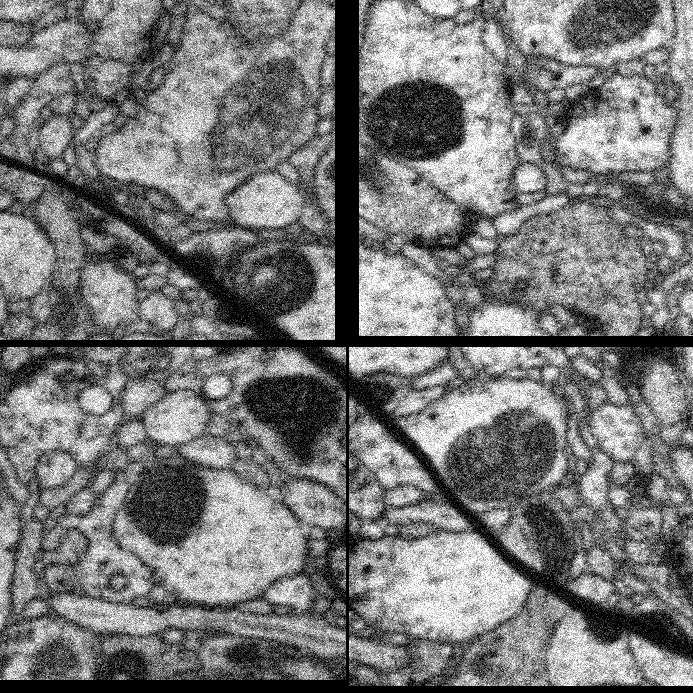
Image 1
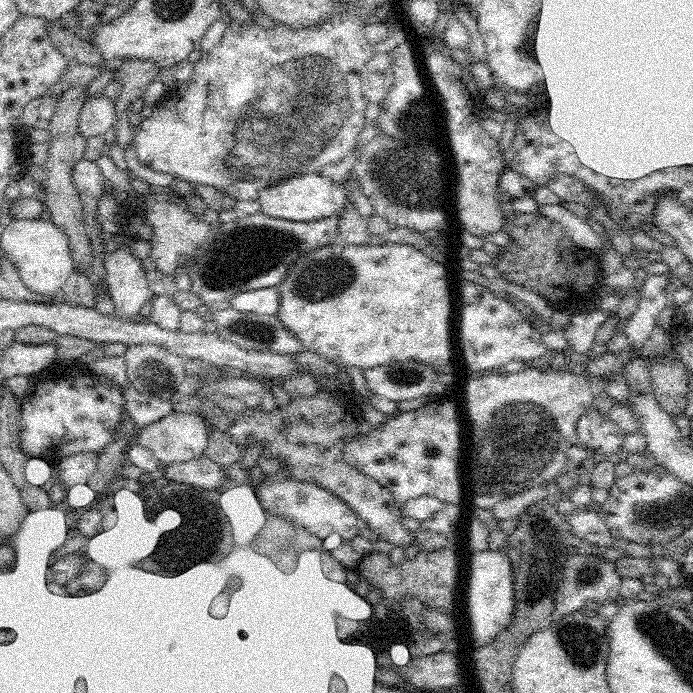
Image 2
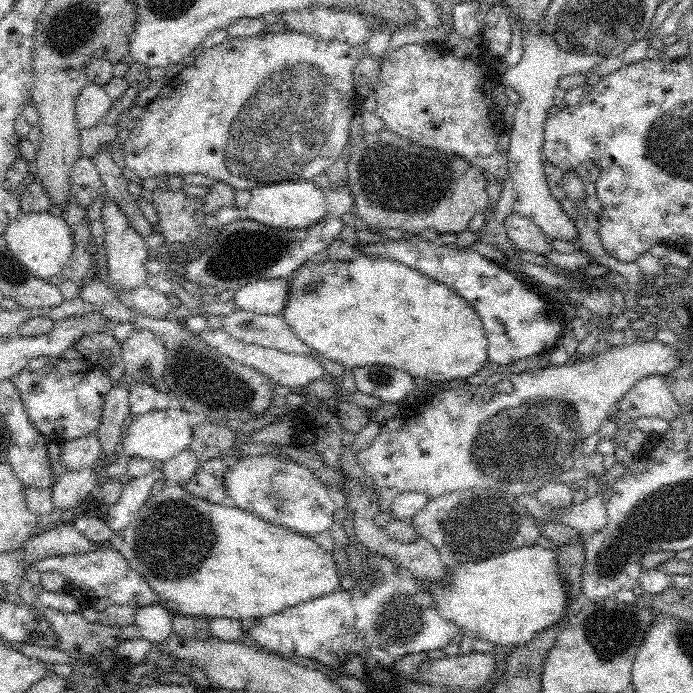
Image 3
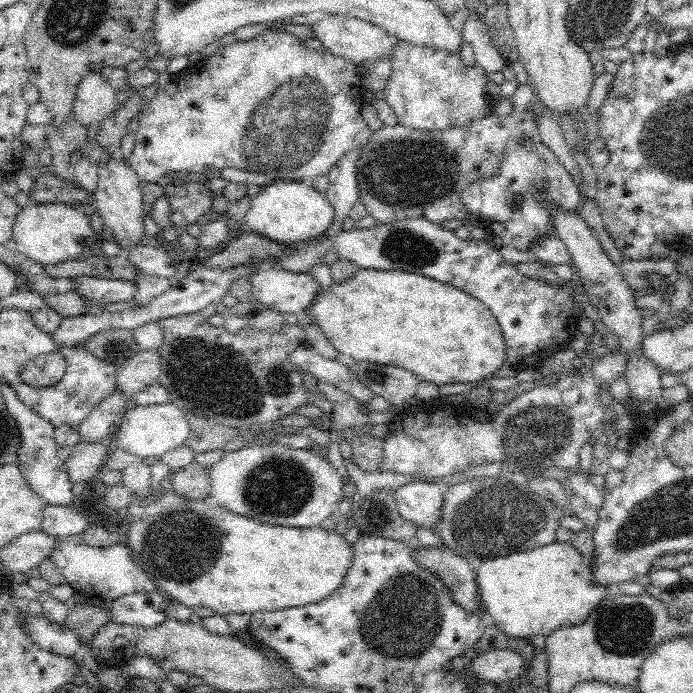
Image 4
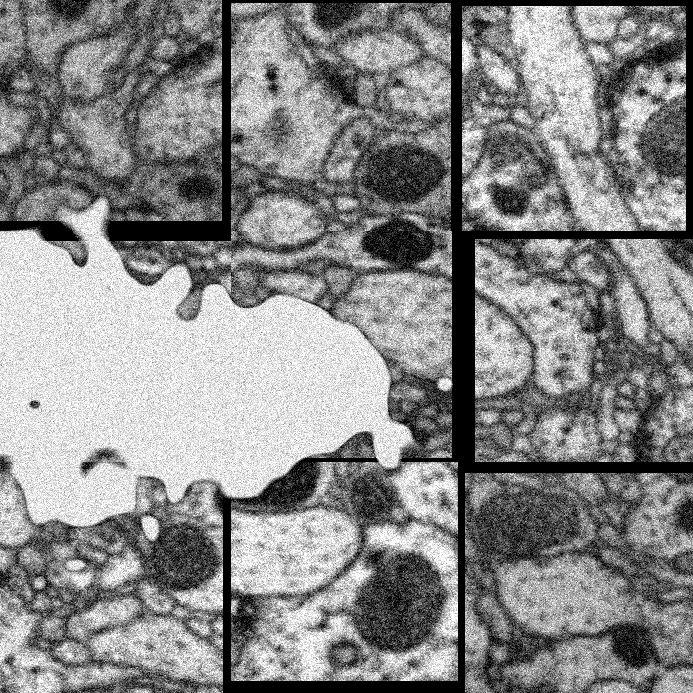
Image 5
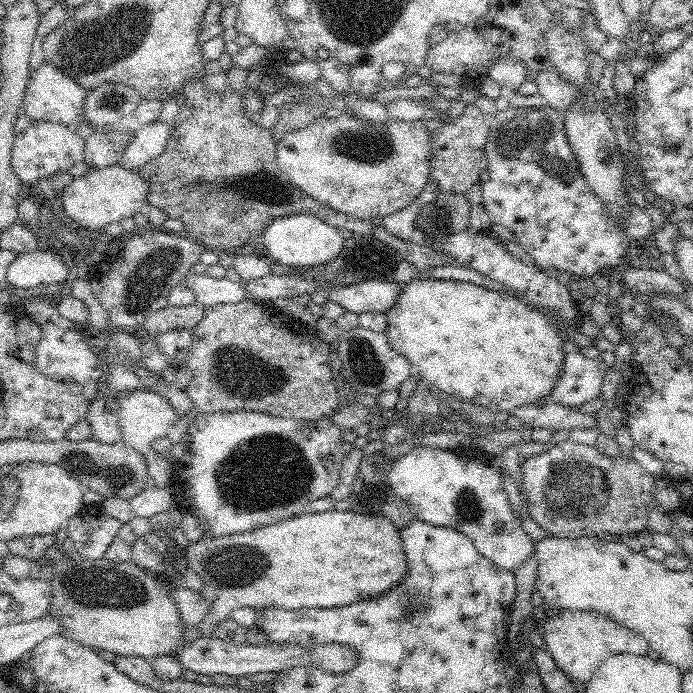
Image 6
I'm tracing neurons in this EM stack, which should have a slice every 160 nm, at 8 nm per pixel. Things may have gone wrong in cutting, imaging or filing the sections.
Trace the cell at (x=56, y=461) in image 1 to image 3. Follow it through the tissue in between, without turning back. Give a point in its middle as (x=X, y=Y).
(x=85, y=453)

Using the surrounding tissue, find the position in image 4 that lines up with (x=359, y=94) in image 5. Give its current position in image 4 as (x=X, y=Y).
(x=370, y=91)

